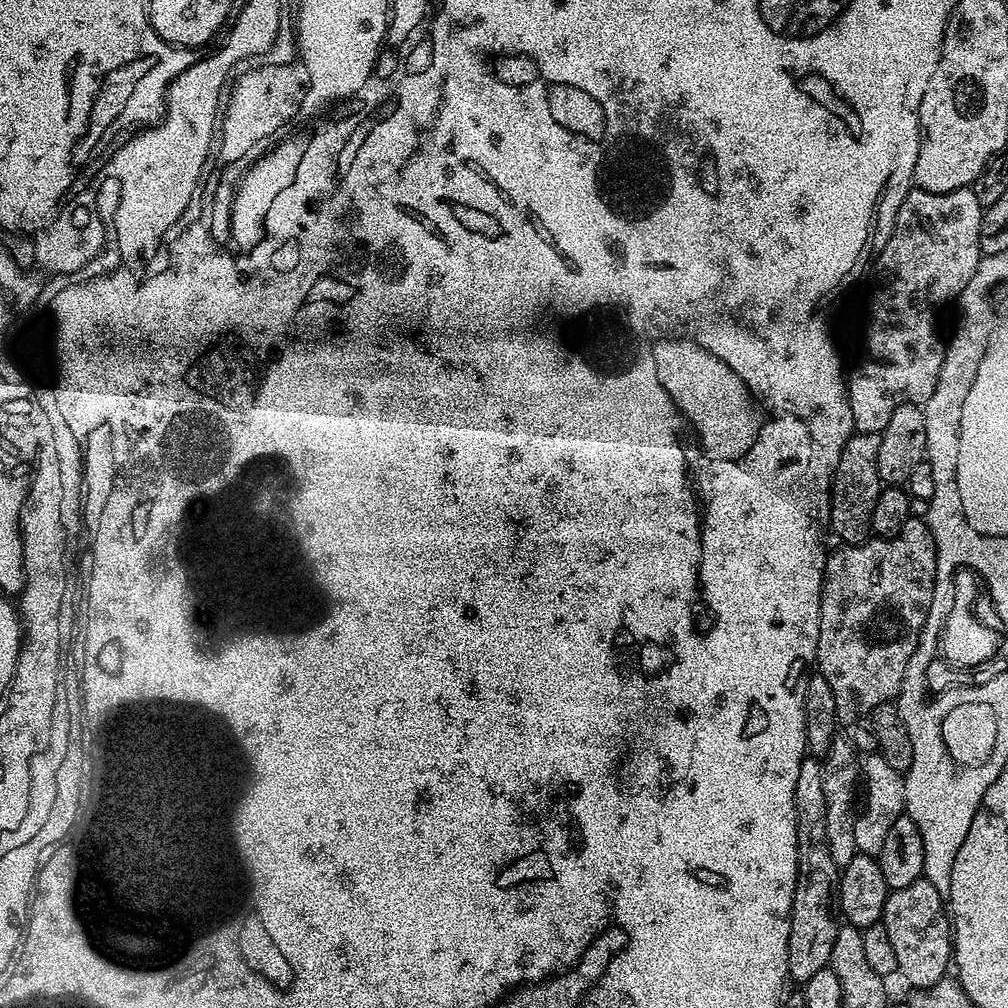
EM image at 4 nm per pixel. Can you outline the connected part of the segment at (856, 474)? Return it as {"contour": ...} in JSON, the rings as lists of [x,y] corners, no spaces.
{"contour":[[[856,432],[840,451],[836,474],[832,477],[832,499],[826,516],[827,519],[832,519],[833,530],[845,545],[863,544],[872,532],[874,502],[878,502],[878,494],[882,487],[876,465],[879,445],[879,432]]]}

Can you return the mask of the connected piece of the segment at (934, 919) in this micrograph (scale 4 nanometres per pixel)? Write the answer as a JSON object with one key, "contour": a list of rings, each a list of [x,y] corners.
{"contour":[[[923,878],[910,882],[910,886],[893,888],[886,898],[882,923],[890,934],[890,946],[898,957],[897,973],[913,989],[934,986],[949,975],[954,960],[954,932],[946,911],[946,900],[941,892],[934,890]]]}

